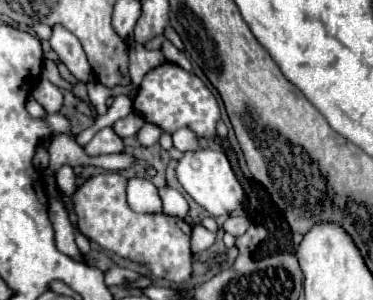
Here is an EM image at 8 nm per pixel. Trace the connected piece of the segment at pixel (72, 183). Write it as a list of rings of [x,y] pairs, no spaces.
[[[62,167],[58,173],[56,173],[56,185],[60,187],[60,190],[66,195],[72,195],[77,187],[76,175],[70,167]]]

